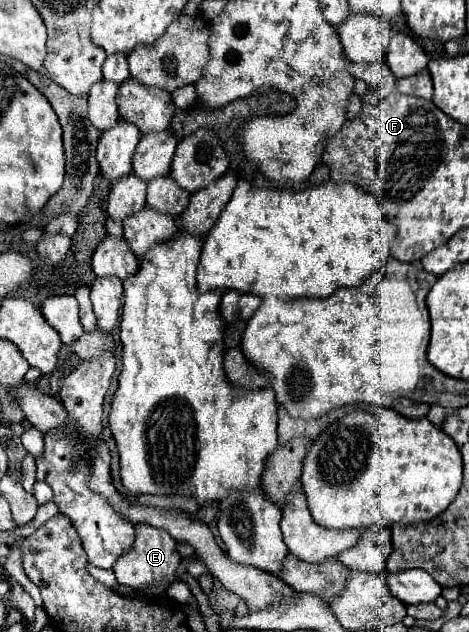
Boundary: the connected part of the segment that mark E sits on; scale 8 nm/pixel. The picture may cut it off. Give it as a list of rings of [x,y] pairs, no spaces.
[[[148,524],[136,526],[136,542],[134,548],[128,554],[122,554],[114,564],[114,574],[118,584],[130,586],[130,588],[148,588],[152,584],[170,584],[176,580],[176,572],[182,558],[176,550],[176,540],[162,528],[154,528]]]

